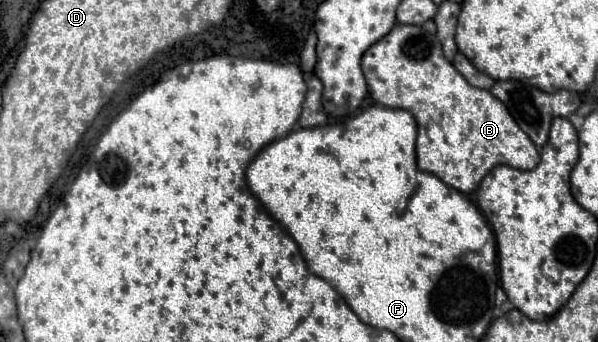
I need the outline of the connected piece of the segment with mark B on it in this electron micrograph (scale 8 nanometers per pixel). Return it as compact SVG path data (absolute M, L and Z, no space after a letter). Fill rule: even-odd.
M396 24L390 34L372 44L362 56L362 72L370 90L370 96L386 108L402 108L414 114L418 122L416 160L422 172L438 176L444 184L468 194L478 188L480 180L498 164L512 166L516 170L532 170L538 162L538 150L534 142L516 126L508 108L494 98L488 90L468 84L462 74L444 58L440 40L426 32L422 26Z

